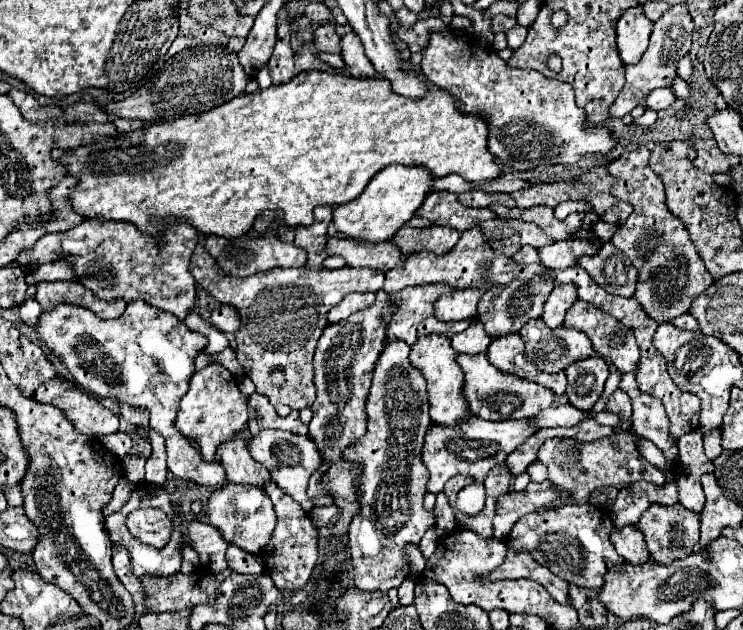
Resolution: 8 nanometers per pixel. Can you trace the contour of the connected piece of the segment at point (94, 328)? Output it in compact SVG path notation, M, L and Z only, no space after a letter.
M143 300L129 302L125 314L115 320L101 320L83 306L57 304L55 308L41 312L35 332L39 342L61 360L73 380L87 392L97 398L107 398L117 404L127 402L151 412L151 428L165 438L169 472L177 478L213 488L227 484L223 466L219 462L203 462L197 444L185 440L185 436L175 430L179 400L195 374L195 356L207 344L201 334L191 332L171 312L159 312L159 308L143 304Z

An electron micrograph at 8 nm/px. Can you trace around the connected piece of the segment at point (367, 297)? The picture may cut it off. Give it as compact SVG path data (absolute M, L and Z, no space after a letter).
M373 292L347 294L347 296L341 300L341 304L337 304L335 308L329 310L327 320L329 320L331 324L333 324L333 322L339 322L339 320L345 320L345 318L349 318L353 312L363 310L363 308L369 308L373 302L375 302L375 294L373 294Z

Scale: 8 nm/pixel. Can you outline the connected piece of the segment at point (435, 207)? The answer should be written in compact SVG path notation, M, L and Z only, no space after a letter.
M431 192L415 214L431 220L433 224L449 226L459 232L471 230L479 222L495 218L495 212L489 208L467 208L459 204L457 196L451 192Z

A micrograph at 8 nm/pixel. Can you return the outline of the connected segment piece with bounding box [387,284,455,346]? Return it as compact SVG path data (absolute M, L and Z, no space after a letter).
M425 284L423 288L405 288L403 292L397 292L391 296L397 304L397 312L389 324L387 338L389 340L405 340L407 344L417 342L417 326L427 316L433 316L435 312L435 300L439 300L441 294L447 294L455 288L447 288L447 284Z

